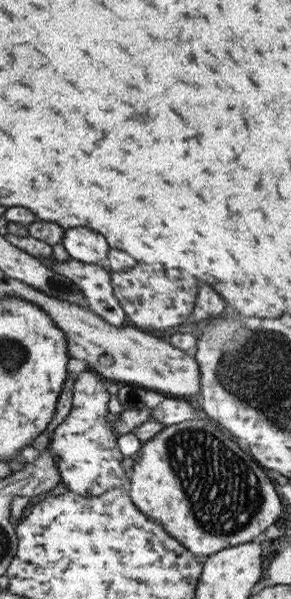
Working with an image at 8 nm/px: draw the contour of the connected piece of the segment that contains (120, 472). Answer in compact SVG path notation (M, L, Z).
M91 369L79 372L67 419L48 433L50 438L47 448L49 455L55 458L55 463L60 467L61 482L66 489L83 497L104 494L109 488L121 488L128 478L123 468L123 453L117 447L119 435L114 433L112 423L107 420L110 396L102 376Z

